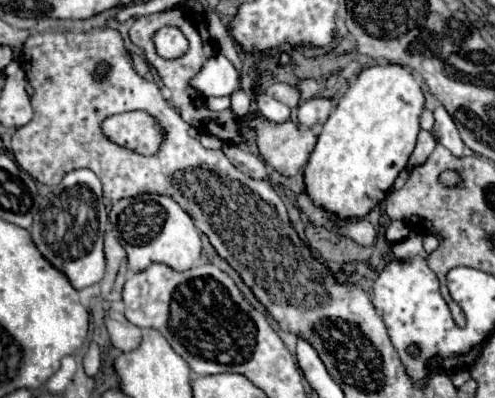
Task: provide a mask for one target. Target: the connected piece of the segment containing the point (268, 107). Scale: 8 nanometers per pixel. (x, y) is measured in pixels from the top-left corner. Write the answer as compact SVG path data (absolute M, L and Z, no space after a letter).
M257 94L255 95L255 101L261 109L261 115L265 119L269 119L271 123L285 123L285 121L291 119L291 109L285 103L281 103L281 101L277 101L269 95Z

